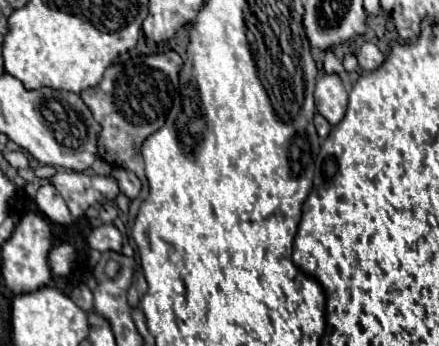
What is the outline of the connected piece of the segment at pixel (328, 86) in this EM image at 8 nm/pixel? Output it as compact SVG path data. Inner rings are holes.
M322 75L318 79L314 91L314 103L316 103L316 111L324 119L328 119L332 127L340 123L348 107L348 91L344 89L338 75Z

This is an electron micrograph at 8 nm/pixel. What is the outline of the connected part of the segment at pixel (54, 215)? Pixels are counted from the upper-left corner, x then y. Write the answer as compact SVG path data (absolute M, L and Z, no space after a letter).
M42 183L38 193L36 193L36 203L40 207L40 211L54 223L60 225L68 225L72 221L72 215L62 199L62 195L52 187L52 183Z

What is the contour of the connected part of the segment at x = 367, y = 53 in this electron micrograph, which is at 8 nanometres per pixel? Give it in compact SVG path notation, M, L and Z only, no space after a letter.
M364 43L356 53L356 59L364 71L374 71L376 67L380 67L380 63L384 63L386 57L374 43Z

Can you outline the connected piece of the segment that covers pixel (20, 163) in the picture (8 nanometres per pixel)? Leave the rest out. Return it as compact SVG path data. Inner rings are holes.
M24 151L8 153L8 155L6 155L6 159L8 159L8 163L10 163L12 167L16 167L16 169L24 169L24 167L28 167L28 157L26 157L26 153L24 153Z

